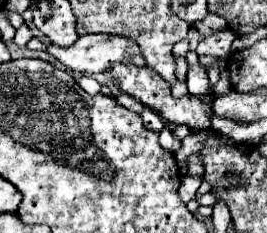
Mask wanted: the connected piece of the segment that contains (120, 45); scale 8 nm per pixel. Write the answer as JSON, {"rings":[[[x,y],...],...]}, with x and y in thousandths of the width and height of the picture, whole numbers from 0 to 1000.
{"rings":[[[348,142],[348,150],[303,150],[288,167],[288,185],[258,193],[258,202],[213,202],[213,193],[184,193],[169,202],[139,159],[124,159],[101,185],[109,210],[169,210],[176,227],[191,227],[206,253],[221,253],[243,288],[296,305],[296,313],[386,313],[408,305],[408,288],[423,288],[431,270],[498,270],[498,279],[543,279],[543,253],[513,202],[513,185],[498,185],[498,167],[461,167],[461,150],[393,150],[393,142]]]}

